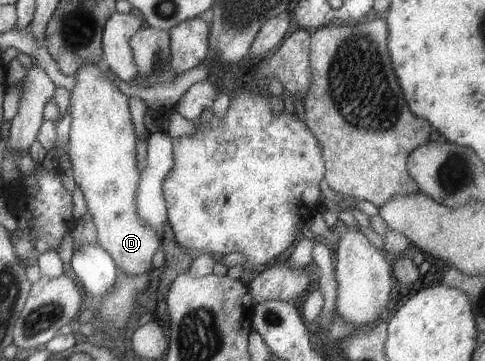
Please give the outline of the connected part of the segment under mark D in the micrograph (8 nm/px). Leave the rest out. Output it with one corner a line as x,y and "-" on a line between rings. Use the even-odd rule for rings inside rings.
87,63
83,65
74,75
76,78
76,85
73,87
70,95
70,102
68,107
68,114
72,111
72,124
70,127
70,139
68,143
68,153
73,165
73,176
78,188
84,194
87,206
92,216
93,224
96,226
97,242
109,253
110,257
117,263
117,267
122,272
127,274
141,274
151,269
153,257
158,248
162,247
161,233
154,231
144,220
137,214
136,196
137,187
140,181
141,171
136,168
136,135
134,134
134,124
132,124
132,117
130,116
130,109
128,108
127,95
120,91
120,88
111,77
112,73
108,73
107,68
103,64

